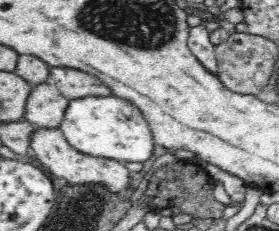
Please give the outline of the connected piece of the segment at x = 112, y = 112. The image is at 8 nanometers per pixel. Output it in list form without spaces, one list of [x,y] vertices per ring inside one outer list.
[[[113,93],[69,99],[59,129],[72,148],[92,156],[103,156],[122,163],[144,162],[154,152],[155,142],[141,110]]]

